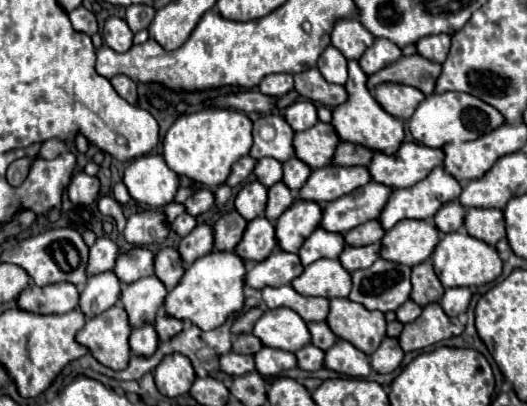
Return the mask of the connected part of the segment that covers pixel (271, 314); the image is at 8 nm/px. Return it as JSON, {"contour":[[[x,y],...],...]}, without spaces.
{"contour":[[[289,307],[267,309],[255,323],[253,333],[263,341],[265,347],[275,347],[291,353],[311,341],[307,323]]]}

